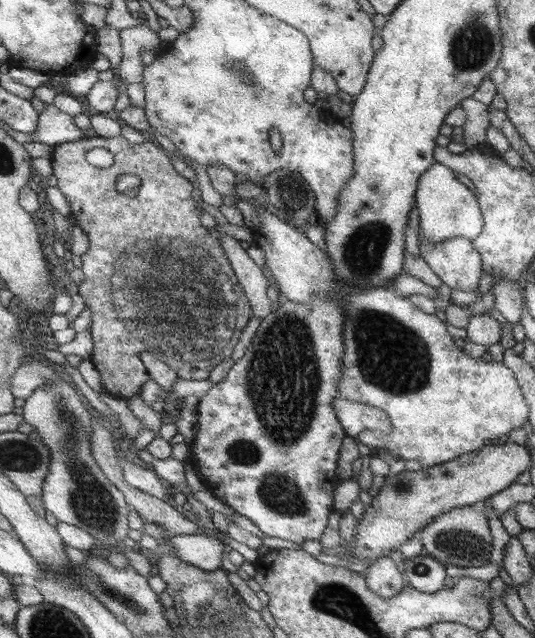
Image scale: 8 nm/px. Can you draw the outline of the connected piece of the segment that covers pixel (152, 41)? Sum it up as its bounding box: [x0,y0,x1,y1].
[119,22,163,83]

